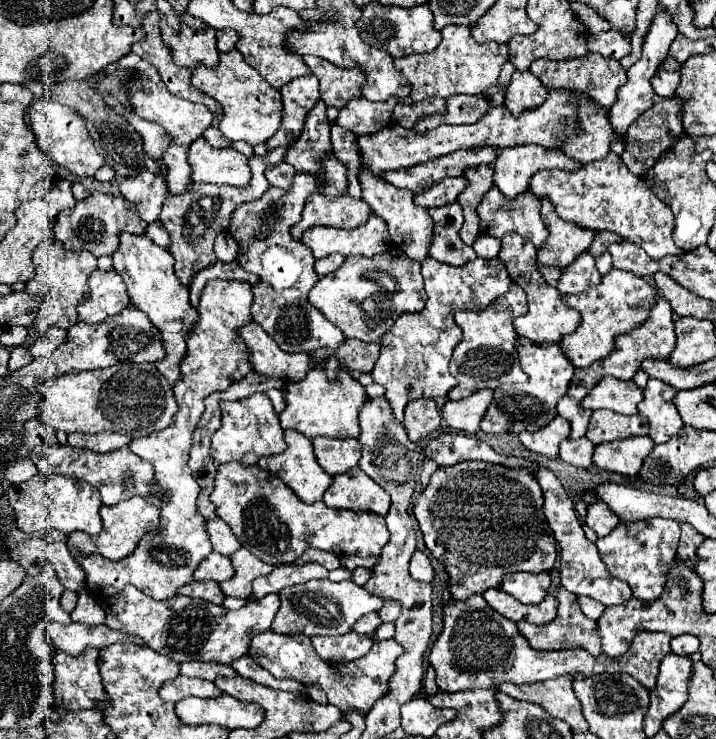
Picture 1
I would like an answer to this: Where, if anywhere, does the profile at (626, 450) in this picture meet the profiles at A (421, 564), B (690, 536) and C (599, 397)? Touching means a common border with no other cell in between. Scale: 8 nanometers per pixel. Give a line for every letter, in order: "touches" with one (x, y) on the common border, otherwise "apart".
A: apart
B: apart
C: apart

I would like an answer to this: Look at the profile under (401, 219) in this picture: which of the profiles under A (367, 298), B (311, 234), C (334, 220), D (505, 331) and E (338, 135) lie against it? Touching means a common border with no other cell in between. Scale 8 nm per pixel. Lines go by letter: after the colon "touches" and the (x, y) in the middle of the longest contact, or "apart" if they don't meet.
A: touches (406, 254)
B: touches (387, 227)
C: touches (368, 203)
D: apart
E: touches (359, 181)

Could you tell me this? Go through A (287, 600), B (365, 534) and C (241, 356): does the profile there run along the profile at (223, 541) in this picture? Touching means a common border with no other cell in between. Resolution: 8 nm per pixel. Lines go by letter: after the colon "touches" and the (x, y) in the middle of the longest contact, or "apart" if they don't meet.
A: apart
B: touches (230, 529)
C: touches (207, 535)

